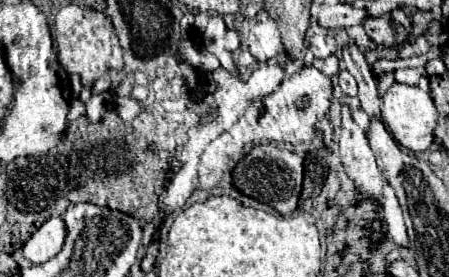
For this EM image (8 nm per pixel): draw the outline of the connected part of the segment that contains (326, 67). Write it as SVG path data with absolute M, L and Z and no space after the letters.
M331 54L331 56L325 58L325 60L313 60L313 66L315 66L317 70L321 70L325 76L335 76L337 70L339 70L339 66L337 66L337 56L335 56L335 54Z

